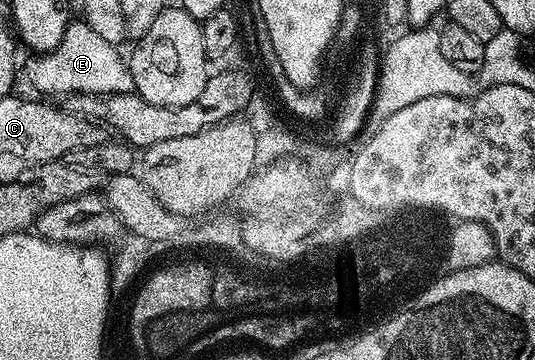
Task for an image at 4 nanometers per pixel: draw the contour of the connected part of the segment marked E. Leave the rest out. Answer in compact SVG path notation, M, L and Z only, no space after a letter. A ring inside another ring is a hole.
M72 19L58 47L31 58L33 61L28 65L28 81L40 95L94 93L101 97L111 93L130 93L133 92L132 71L125 54L123 57L120 51L117 46L106 43L106 39L98 39L98 34L83 19Z

